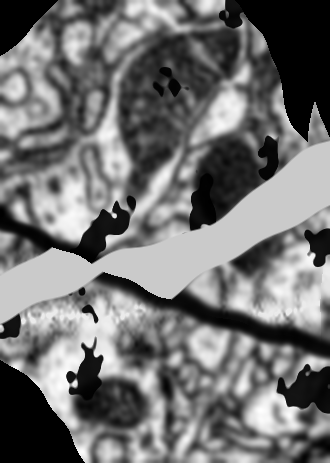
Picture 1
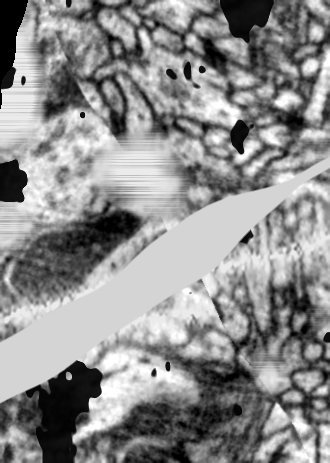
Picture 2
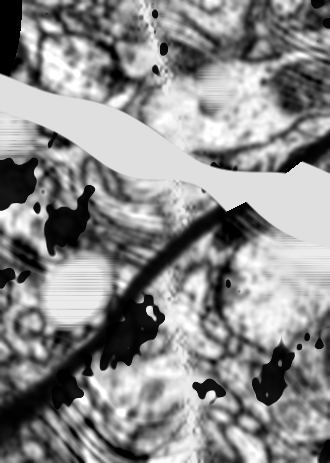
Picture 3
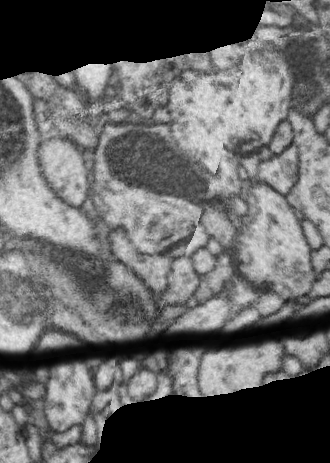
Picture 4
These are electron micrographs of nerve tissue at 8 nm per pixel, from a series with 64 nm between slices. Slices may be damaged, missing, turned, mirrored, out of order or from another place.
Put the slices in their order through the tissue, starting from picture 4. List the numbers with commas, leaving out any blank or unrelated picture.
4, 2, 3, 1

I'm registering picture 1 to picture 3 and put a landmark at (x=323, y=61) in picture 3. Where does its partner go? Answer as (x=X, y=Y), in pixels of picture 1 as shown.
(x=145, y=58)

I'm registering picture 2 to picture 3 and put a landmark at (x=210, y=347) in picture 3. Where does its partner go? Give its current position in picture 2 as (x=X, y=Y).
(x=120, y=81)

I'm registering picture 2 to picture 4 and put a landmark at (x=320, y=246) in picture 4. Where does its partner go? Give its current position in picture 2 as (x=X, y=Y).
(x=208, y=128)

